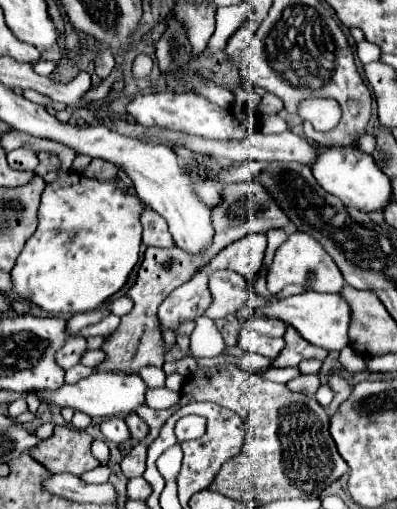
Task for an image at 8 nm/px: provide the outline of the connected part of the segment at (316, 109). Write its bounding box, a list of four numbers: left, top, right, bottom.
[297,99,341,131]

